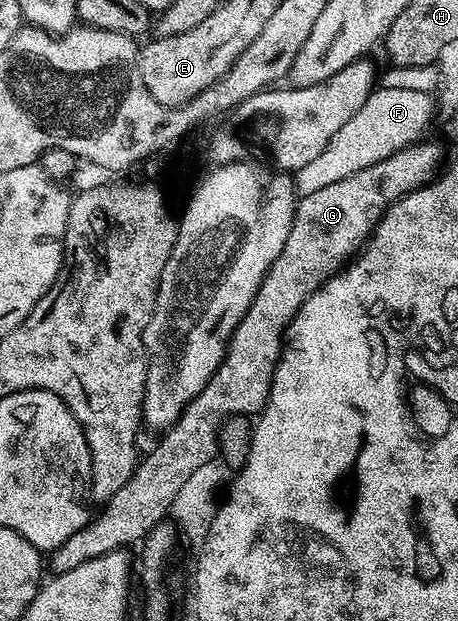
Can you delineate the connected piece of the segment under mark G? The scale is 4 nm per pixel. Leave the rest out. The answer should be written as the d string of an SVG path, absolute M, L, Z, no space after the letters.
M423 140L421 143L406 145L395 154L388 155L388 159L377 161L371 165L365 165L356 175L348 175L348 179L340 179L336 183L328 183L328 187L320 187L320 191L312 191L312 195L301 198L294 207L294 222L288 231L288 239L284 243L284 251L276 255L272 267L264 275L244 319L236 327L236 331L226 342L226 353L222 357L220 367L208 379L204 391L196 395L184 407L182 416L177 423L170 426L161 434L158 446L150 454L139 460L132 479L116 491L109 501L101 506L102 514L91 516L90 521L76 535L64 539L60 547L53 550L48 557L48 565L54 573L64 571L76 571L80 563L88 563L88 559L96 559L105 553L111 553L113 549L126 549L130 545L137 546L161 521L167 520L168 514L173 507L173 500L183 489L184 483L204 463L215 460L218 457L218 432L224 423L234 413L243 415L257 415L261 413L270 394L270 384L274 378L274 372L278 366L278 360L282 354L282 346L286 335L286 328L292 323L292 319L298 314L298 308L317 291L320 286L339 272L366 244L374 227L377 225L382 214L389 205L394 204L414 189L419 189L431 180L439 172L442 161L442 149L432 142Z

